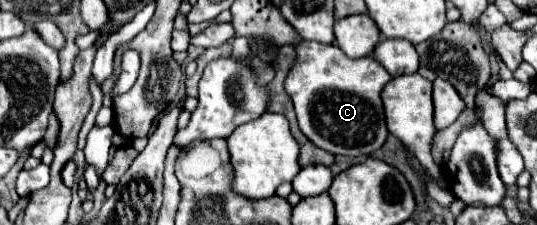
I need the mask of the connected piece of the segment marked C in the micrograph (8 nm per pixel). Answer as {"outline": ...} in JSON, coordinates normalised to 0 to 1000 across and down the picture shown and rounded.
{"outline":[[[562,178],[551,204],[551,258],[547,258],[544,302],[533,329],[529,391],[536,427],[547,444],[547,489],[555,516],[559,578],[566,587],[566,604],[574,604],[574,622],[581,622],[592,658],[603,658],[618,684],[644,684],[644,693],[663,702],[663,693],[685,693],[700,676],[723,604],[708,409],[715,373],[726,356],[730,347],[723,338],[715,293],[700,284],[700,267],[693,267],[689,249],[659,267],[659,258],[641,249],[633,213],[626,213],[622,196]]]}

